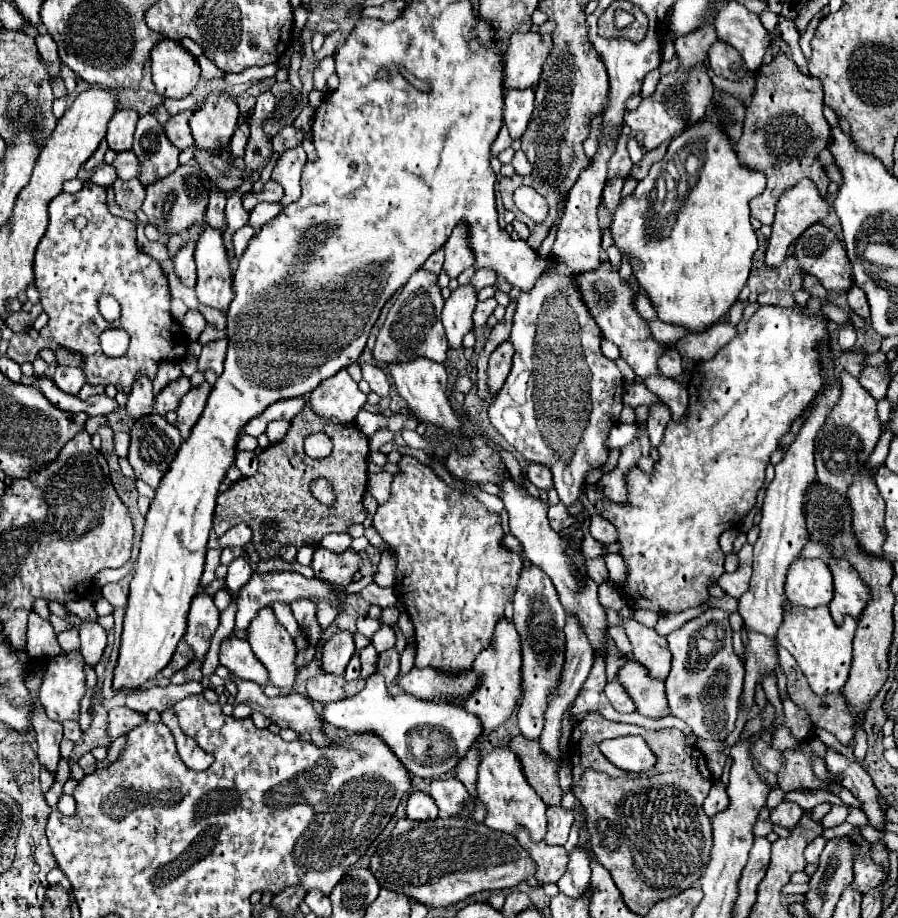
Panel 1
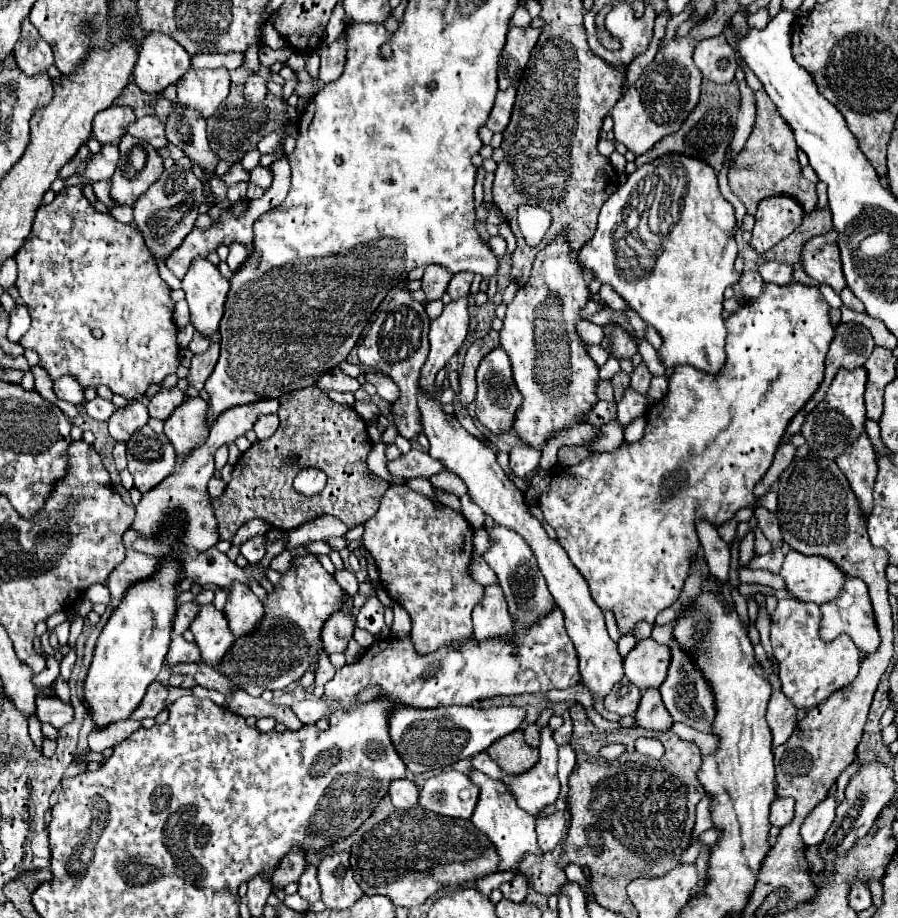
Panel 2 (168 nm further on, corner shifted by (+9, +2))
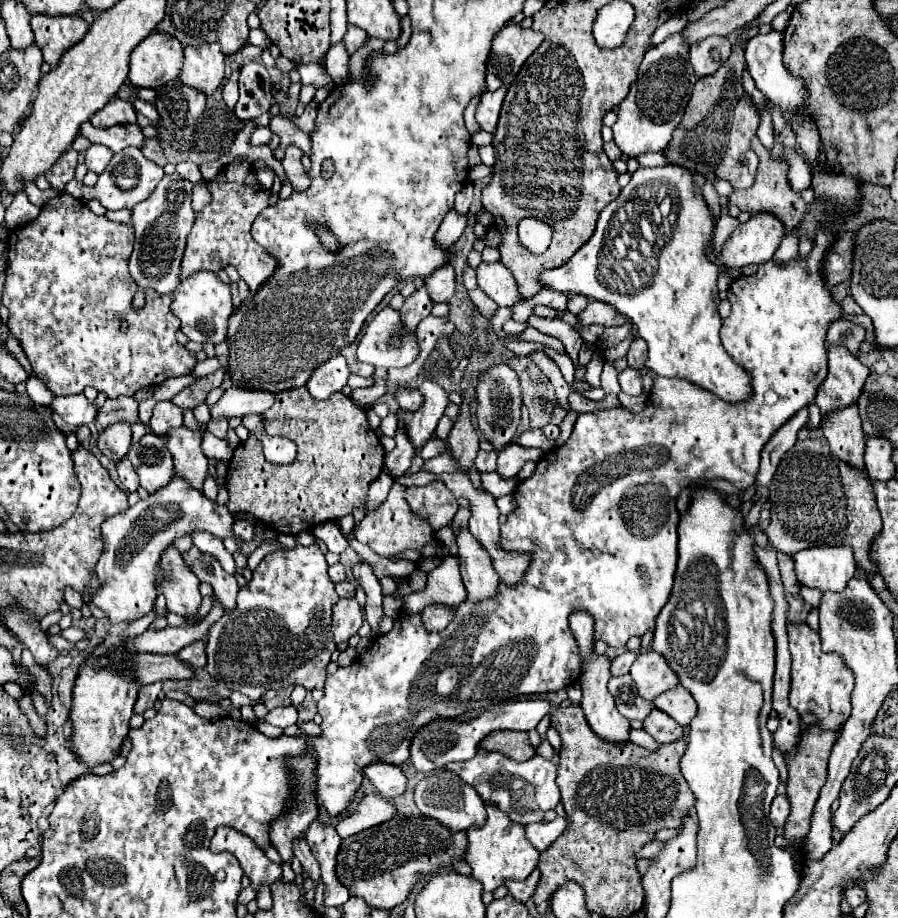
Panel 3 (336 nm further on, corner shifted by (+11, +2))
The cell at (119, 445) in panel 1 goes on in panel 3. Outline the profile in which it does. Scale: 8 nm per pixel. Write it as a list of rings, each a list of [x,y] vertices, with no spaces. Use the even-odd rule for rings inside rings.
[[[125,458],[125,460],[119,460],[117,472],[119,472],[119,480],[121,480],[121,484],[125,486],[125,490],[135,492],[135,490],[139,488],[137,474],[135,474],[135,470],[133,470],[133,466],[131,466],[131,462],[129,462],[127,458]]]

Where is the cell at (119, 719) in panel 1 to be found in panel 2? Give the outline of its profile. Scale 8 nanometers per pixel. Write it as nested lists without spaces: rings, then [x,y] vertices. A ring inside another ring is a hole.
[[[131,718],[127,720],[119,720],[109,724],[107,728],[95,728],[89,734],[89,748],[93,752],[103,752],[105,748],[117,746],[119,742],[123,742],[127,736],[131,736],[137,728],[141,728],[141,722],[135,722]]]

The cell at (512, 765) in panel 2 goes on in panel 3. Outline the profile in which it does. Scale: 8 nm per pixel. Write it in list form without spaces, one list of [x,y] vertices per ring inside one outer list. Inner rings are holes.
[[[501,730],[501,732],[491,732],[483,742],[481,748],[487,752],[499,752],[511,760],[525,762],[535,756],[535,748],[529,742],[527,732],[511,732],[511,730]]]

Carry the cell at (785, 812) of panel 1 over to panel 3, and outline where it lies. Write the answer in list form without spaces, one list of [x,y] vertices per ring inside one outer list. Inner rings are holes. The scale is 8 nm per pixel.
[[[777,794],[775,800],[773,800],[773,804],[771,804],[771,814],[769,814],[769,818],[771,818],[773,826],[779,828],[779,826],[785,824],[787,816],[789,816],[789,800],[787,800],[785,794]]]

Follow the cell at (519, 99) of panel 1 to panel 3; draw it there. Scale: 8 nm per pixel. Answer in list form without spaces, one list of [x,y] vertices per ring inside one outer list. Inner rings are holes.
[[[501,86],[499,90],[495,92],[485,92],[481,96],[481,102],[477,106],[477,122],[481,124],[483,130],[487,132],[495,132],[495,126],[497,126],[497,120],[499,120],[499,112],[501,112],[501,106],[503,106],[503,98],[507,94],[507,86]]]

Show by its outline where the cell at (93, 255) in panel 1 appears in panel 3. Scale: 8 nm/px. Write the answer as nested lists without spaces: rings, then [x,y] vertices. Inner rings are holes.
[[[61,192],[59,196],[51,198],[41,214],[25,224],[23,228],[15,228],[9,232],[9,240],[7,240],[7,250],[9,250],[9,268],[7,268],[7,282],[5,282],[5,290],[3,290],[3,306],[9,310],[9,330],[11,334],[19,340],[23,352],[27,354],[31,366],[33,366],[33,372],[39,380],[45,382],[45,386],[55,394],[55,396],[67,396],[67,394],[79,394],[83,392],[87,386],[93,386],[97,388],[99,392],[105,392],[109,398],[119,398],[119,396],[133,396],[139,388],[145,388],[145,386],[157,386],[161,384],[163,380],[167,378],[173,378],[173,376],[185,376],[193,370],[195,366],[195,354],[193,352],[187,352],[175,338],[175,332],[179,330],[179,320],[177,316],[173,316],[171,312],[171,302],[173,302],[173,294],[169,296],[161,296],[159,292],[153,292],[153,290],[145,290],[145,296],[147,296],[147,304],[143,308],[143,312],[133,312],[133,296],[137,292],[137,284],[133,284],[133,278],[129,276],[129,256],[133,252],[133,228],[129,224],[117,224],[117,222],[111,222],[109,218],[105,216],[97,216],[89,210],[89,206],[83,202],[83,200],[77,200],[73,198],[69,192]],[[121,322],[129,322],[129,332],[123,334],[119,330]]]

